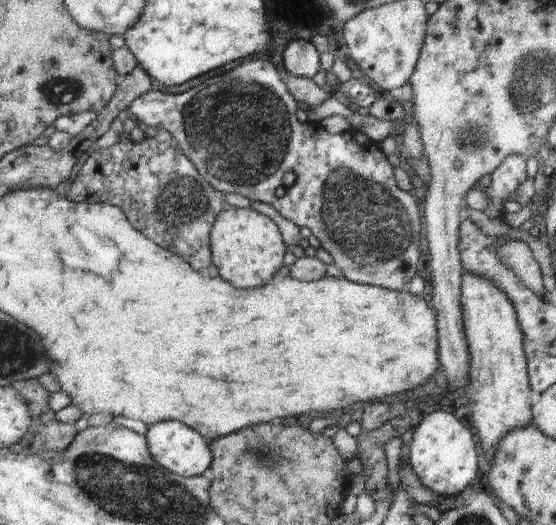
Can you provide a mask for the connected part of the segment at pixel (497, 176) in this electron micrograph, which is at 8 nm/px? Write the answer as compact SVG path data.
M508 156L503 164L490 174L490 186L485 192L489 206L484 210L489 218L500 218L507 196L517 191L527 179L525 162L520 156Z

